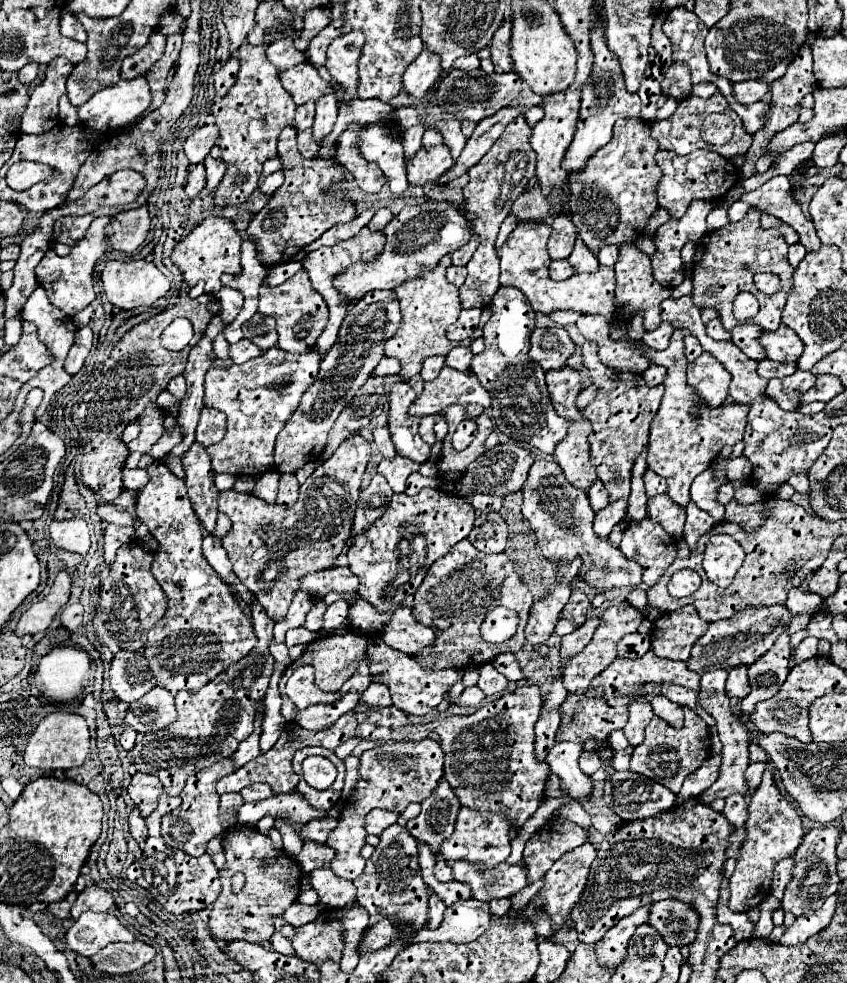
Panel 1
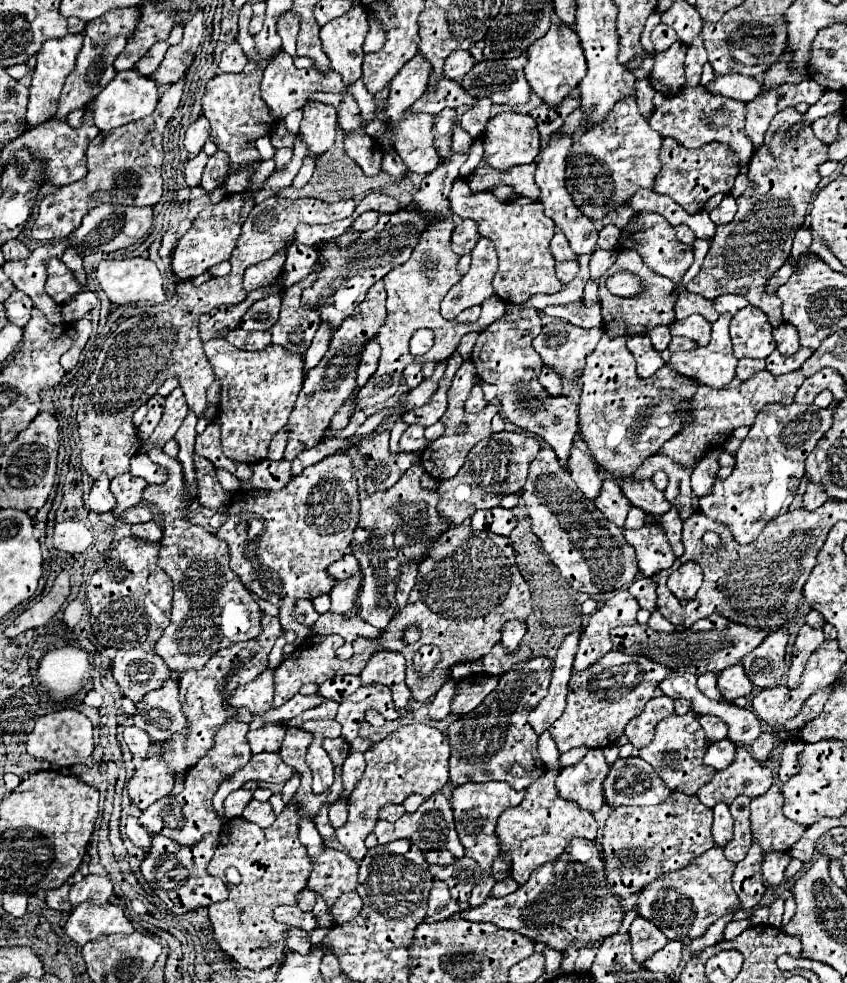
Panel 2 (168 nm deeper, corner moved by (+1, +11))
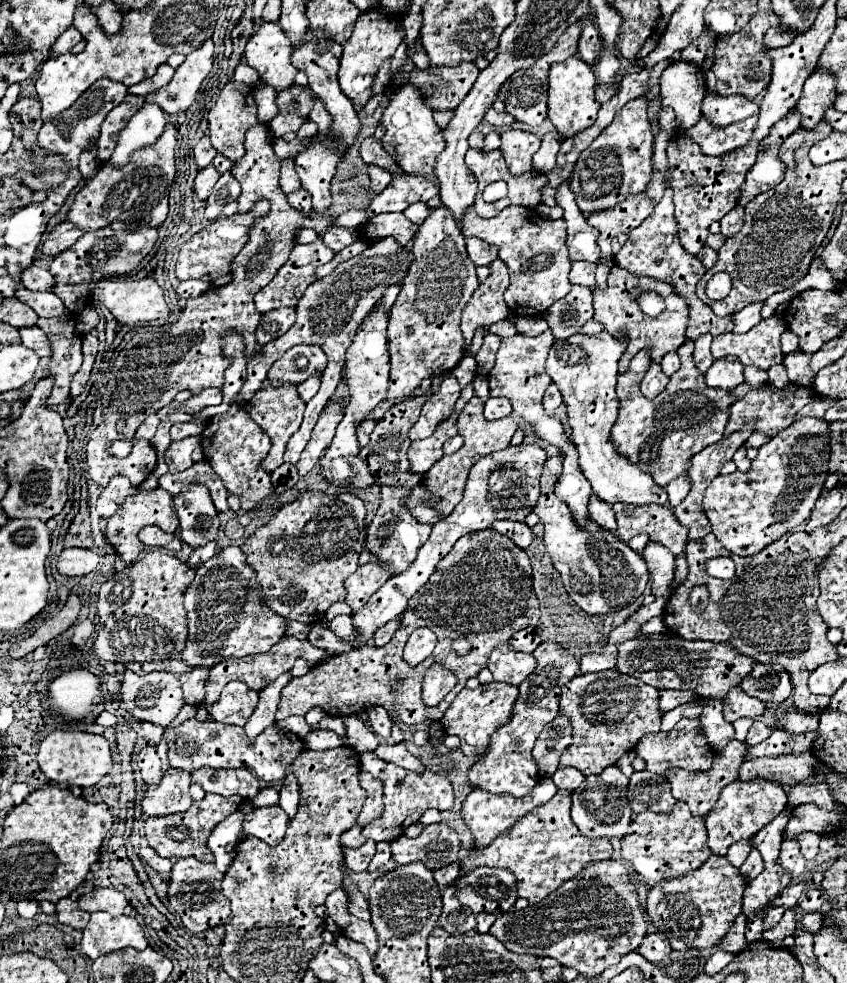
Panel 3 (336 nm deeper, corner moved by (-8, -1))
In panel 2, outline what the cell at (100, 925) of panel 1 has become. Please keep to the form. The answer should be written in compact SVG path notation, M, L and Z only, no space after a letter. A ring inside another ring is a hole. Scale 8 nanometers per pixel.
M79 904L67 924L65 924L67 936L77 942L79 946L85 946L89 940L95 940L99 936L107 934L131 934L135 932L133 924L125 918L123 910L115 904L103 904L103 906L93 906L93 904Z

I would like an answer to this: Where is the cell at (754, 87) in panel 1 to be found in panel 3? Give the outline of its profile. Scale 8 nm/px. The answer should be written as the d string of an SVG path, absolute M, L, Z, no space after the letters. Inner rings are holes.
M708 94L702 102L702 116L720 128L726 128L734 122L740 122L756 112L758 112L758 104L744 98L744 96Z

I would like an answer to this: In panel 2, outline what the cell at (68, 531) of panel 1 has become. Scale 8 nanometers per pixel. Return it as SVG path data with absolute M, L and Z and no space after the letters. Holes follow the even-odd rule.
M63 520L55 524L53 546L57 550L69 552L69 554L85 552L91 542L93 542L91 530L85 526L83 520Z

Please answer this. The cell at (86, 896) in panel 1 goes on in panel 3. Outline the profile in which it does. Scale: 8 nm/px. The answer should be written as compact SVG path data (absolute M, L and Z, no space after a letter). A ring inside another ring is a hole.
M94 888L78 898L78 906L84 912L98 912L106 910L110 914L124 914L124 908L128 906L128 900L122 892L114 888Z

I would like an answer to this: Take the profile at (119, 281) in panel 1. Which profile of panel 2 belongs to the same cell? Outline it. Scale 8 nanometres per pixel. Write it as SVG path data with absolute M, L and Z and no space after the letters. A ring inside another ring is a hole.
M123 258L123 260L103 260L97 266L97 280L115 304L129 302L163 302L163 276L155 262L149 258Z

